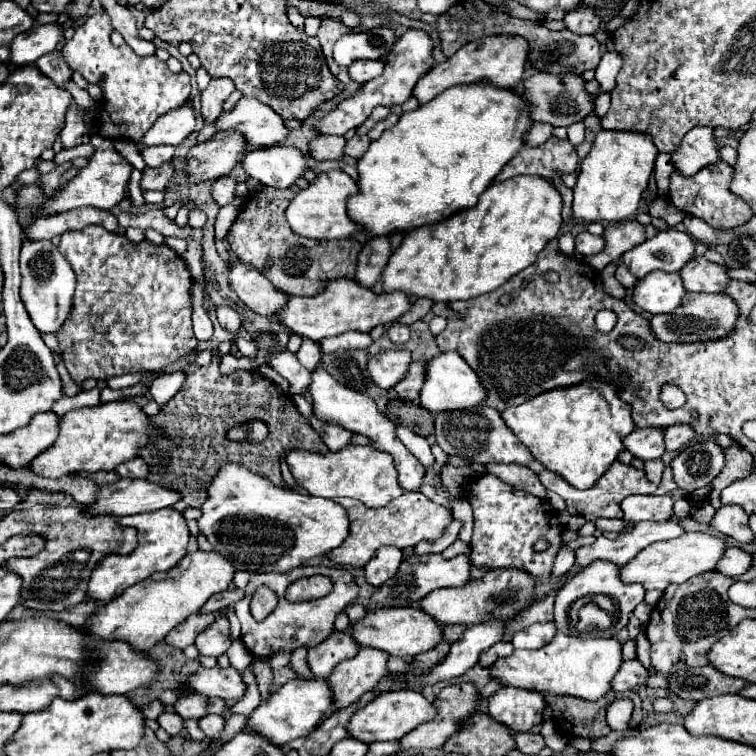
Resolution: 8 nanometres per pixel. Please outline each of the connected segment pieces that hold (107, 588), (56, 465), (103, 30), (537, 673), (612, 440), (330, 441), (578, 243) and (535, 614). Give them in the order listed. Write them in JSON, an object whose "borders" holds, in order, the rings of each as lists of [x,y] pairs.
{"borders":[[[[163,508],[157,512],[147,512],[147,514],[133,514],[133,516],[121,516],[117,518],[121,526],[133,526],[137,528],[137,548],[127,554],[109,554],[105,556],[99,566],[93,570],[91,580],[89,580],[89,594],[87,598],[97,600],[99,604],[107,604],[109,600],[117,598],[127,590],[127,586],[133,586],[145,578],[149,578],[153,572],[169,570],[173,568],[185,554],[187,554],[187,542],[189,542],[189,528],[181,512],[175,508]]],[[[131,400],[107,402],[93,408],[77,408],[63,414],[55,444],[51,444],[51,448],[47,448],[43,454],[35,456],[29,468],[45,478],[59,478],[65,474],[75,474],[77,470],[85,470],[89,474],[97,470],[115,470],[117,464],[135,458],[139,448],[143,448],[149,438],[157,436],[159,430],[149,424],[149,416],[145,416]]],[[[97,12],[77,26],[71,40],[63,46],[63,56],[69,66],[79,72],[89,84],[99,84],[105,96],[103,106],[99,106],[97,130],[103,138],[115,140],[127,136],[135,142],[155,124],[163,114],[183,106],[189,100],[191,80],[185,72],[173,74],[165,62],[155,56],[139,58],[129,46],[111,44],[111,18],[107,12]]],[[[557,632],[555,640],[539,650],[513,650],[511,656],[499,658],[499,662],[489,666],[489,676],[499,680],[501,686],[597,700],[611,690],[611,678],[619,666],[621,644],[615,638],[581,638]]],[[[597,378],[543,392],[519,406],[503,410],[501,416],[537,462],[577,488],[591,488],[611,462],[615,462],[617,454],[625,450],[623,438],[635,430],[631,406],[619,398],[619,390],[613,384]]],[[[311,416],[311,418],[309,418],[309,422],[311,422],[311,426],[319,432],[319,436],[323,438],[323,442],[327,444],[327,448],[329,448],[331,452],[341,450],[341,448],[343,448],[343,446],[347,446],[347,444],[349,444],[349,440],[353,438],[353,434],[351,434],[349,430],[343,430],[343,428],[341,428],[341,426],[337,426],[337,424],[319,422],[315,416]]],[[[583,230],[575,236],[575,252],[583,254],[583,256],[593,256],[601,250],[603,250],[603,238],[601,236],[593,236],[587,230]]],[[[559,590],[551,592],[545,600],[535,602],[533,606],[529,606],[529,608],[523,610],[521,614],[517,614],[513,620],[509,620],[509,622],[507,622],[507,634],[505,634],[503,640],[511,640],[511,636],[513,636],[517,630],[527,628],[527,626],[531,626],[531,624],[535,624],[535,622],[551,622],[551,620],[553,620],[553,600],[555,600],[555,594],[557,594],[557,592],[559,592]]]]}

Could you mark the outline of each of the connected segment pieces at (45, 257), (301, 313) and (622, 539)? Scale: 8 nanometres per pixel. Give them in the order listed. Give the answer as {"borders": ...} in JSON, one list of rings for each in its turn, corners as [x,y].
{"borders":[[[[23,240],[21,248],[21,300],[29,312],[31,322],[41,334],[57,334],[71,312],[75,294],[75,272],[71,264],[53,248],[51,240],[31,242]]],[[[339,278],[339,280],[327,282],[325,290],[319,292],[317,296],[311,296],[311,298],[291,296],[287,300],[287,306],[279,310],[275,316],[293,334],[319,342],[327,336],[339,336],[349,330],[371,332],[371,328],[379,324],[395,322],[409,308],[411,308],[411,300],[403,292],[389,292],[389,294],[377,296],[369,288],[363,288],[357,282],[351,282],[349,278]]],[[[675,518],[667,522],[637,522],[633,524],[633,530],[623,532],[615,540],[599,536],[591,546],[579,548],[575,552],[575,566],[583,570],[595,560],[607,560],[615,566],[625,566],[641,548],[647,548],[653,542],[677,538],[683,532],[683,526]]]]}

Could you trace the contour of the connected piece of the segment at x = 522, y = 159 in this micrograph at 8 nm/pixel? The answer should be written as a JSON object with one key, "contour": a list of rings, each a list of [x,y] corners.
{"contour":[[[551,136],[545,144],[531,148],[523,146],[511,162],[495,176],[495,182],[499,180],[509,180],[519,174],[531,174],[531,176],[541,176],[547,182],[553,182],[555,174],[569,174],[579,168],[579,158],[575,152],[575,146],[569,140],[559,140]]]}

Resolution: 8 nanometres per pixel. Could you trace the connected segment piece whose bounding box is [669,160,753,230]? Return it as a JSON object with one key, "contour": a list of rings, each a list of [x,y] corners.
{"contour":[[[713,162],[713,166],[705,166],[703,170],[699,170],[695,176],[681,176],[677,172],[671,174],[671,186],[669,186],[669,198],[671,202],[681,208],[683,212],[697,216],[701,220],[705,220],[709,226],[717,228],[717,230],[731,230],[737,228],[741,224],[747,224],[753,216],[751,208],[747,208],[747,204],[729,192],[729,182],[733,178],[733,168],[725,162]]]}

